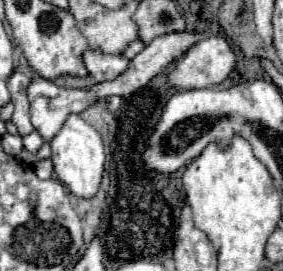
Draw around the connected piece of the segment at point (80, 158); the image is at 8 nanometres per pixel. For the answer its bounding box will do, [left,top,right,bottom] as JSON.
[52,114,104,198]

